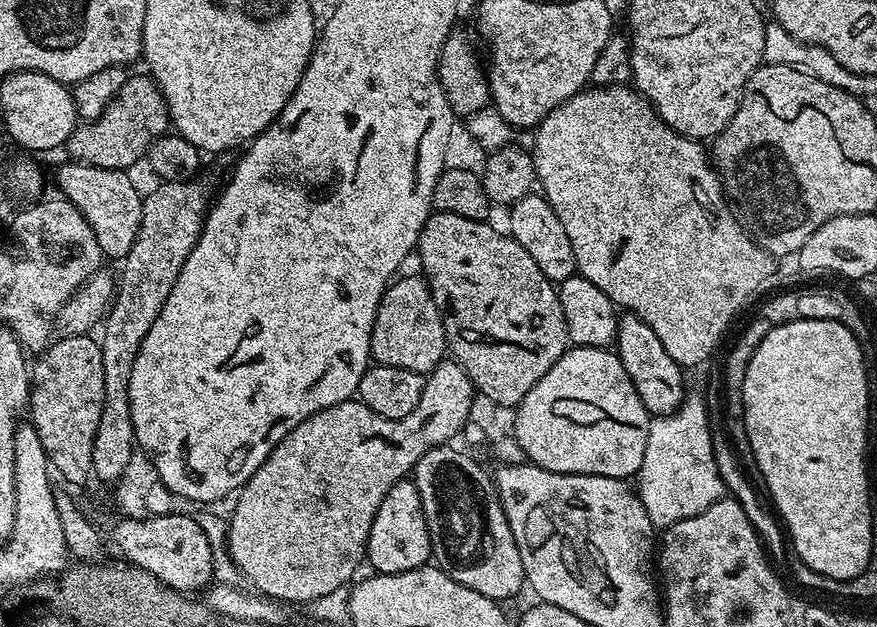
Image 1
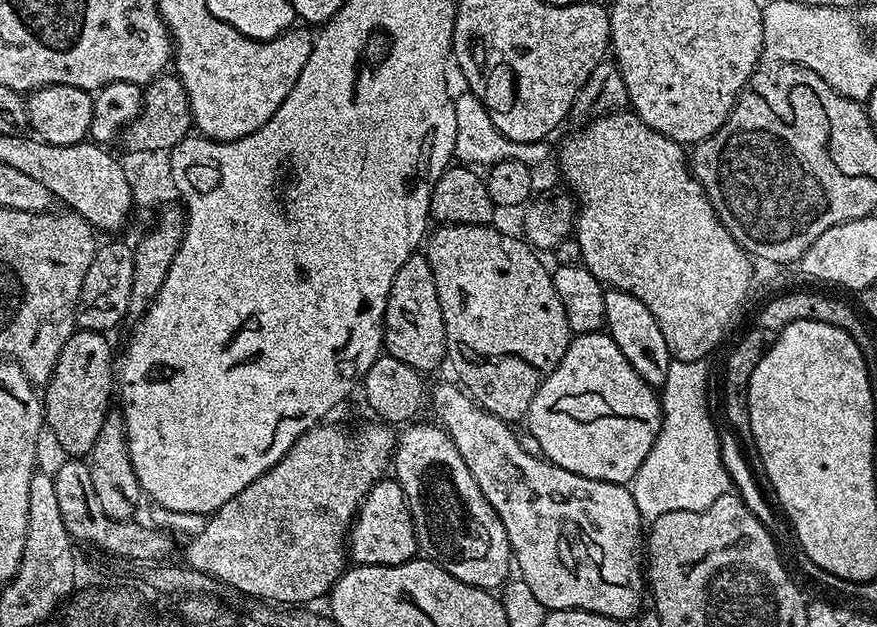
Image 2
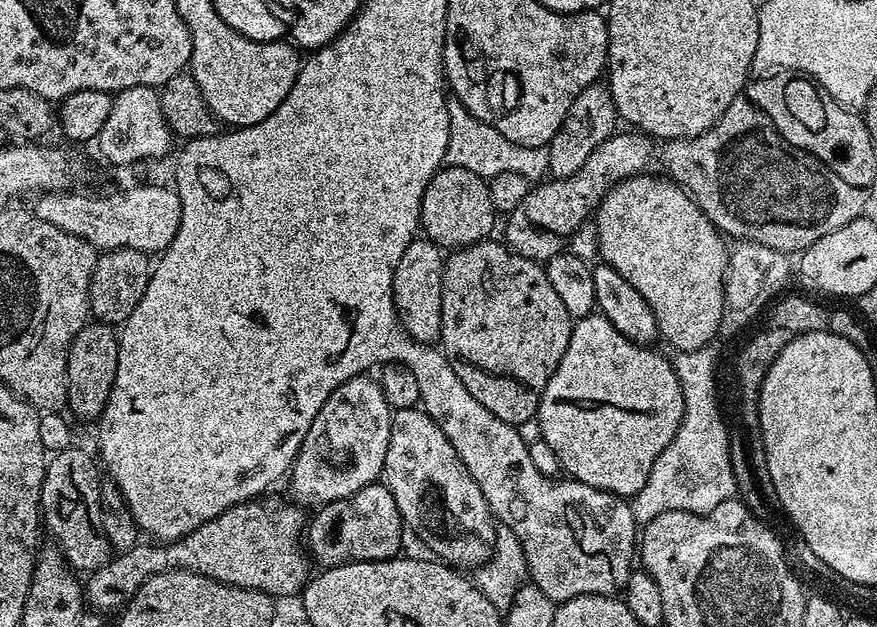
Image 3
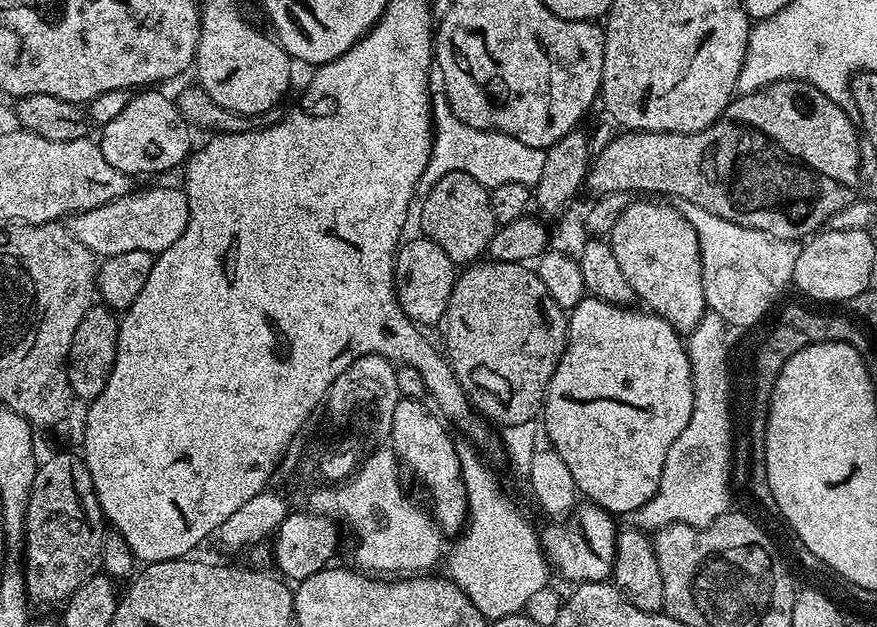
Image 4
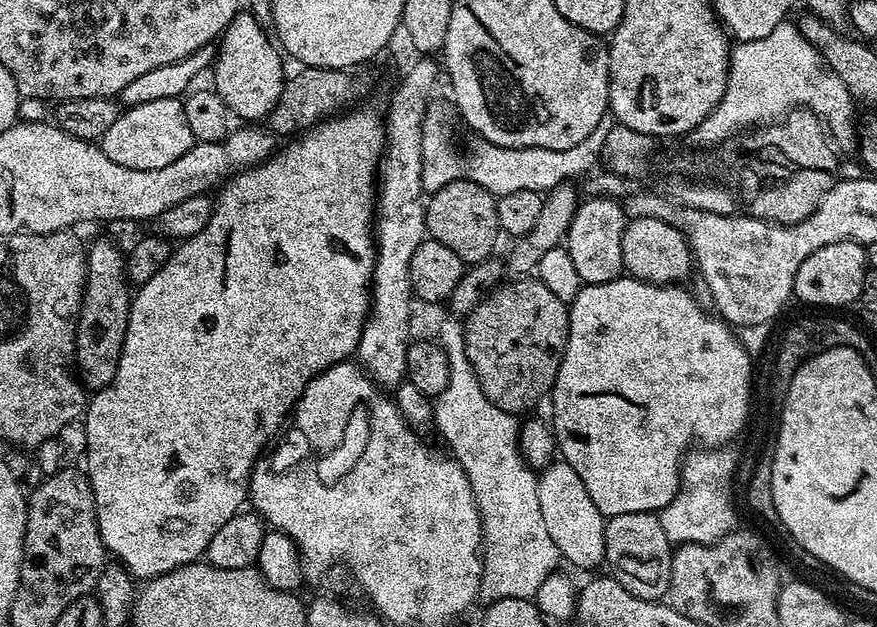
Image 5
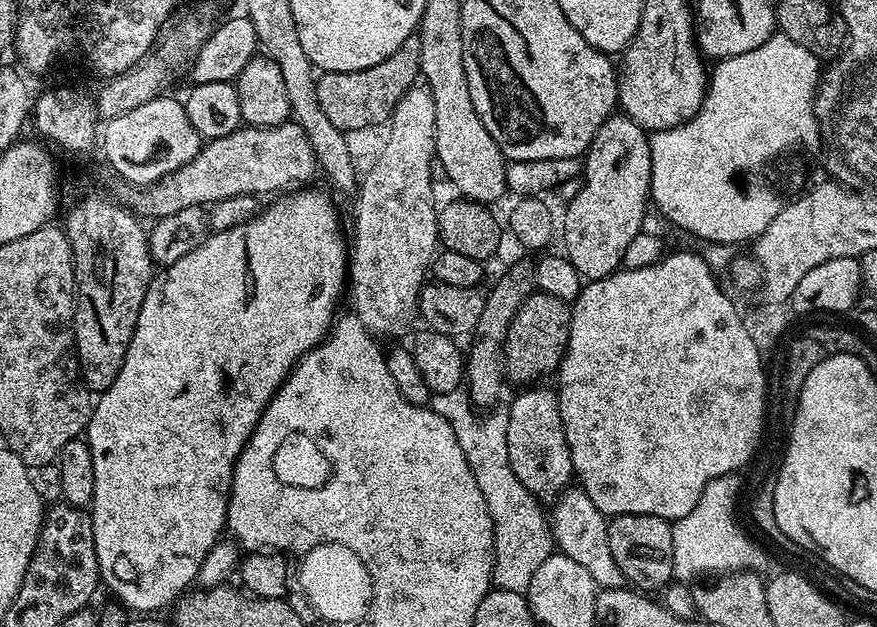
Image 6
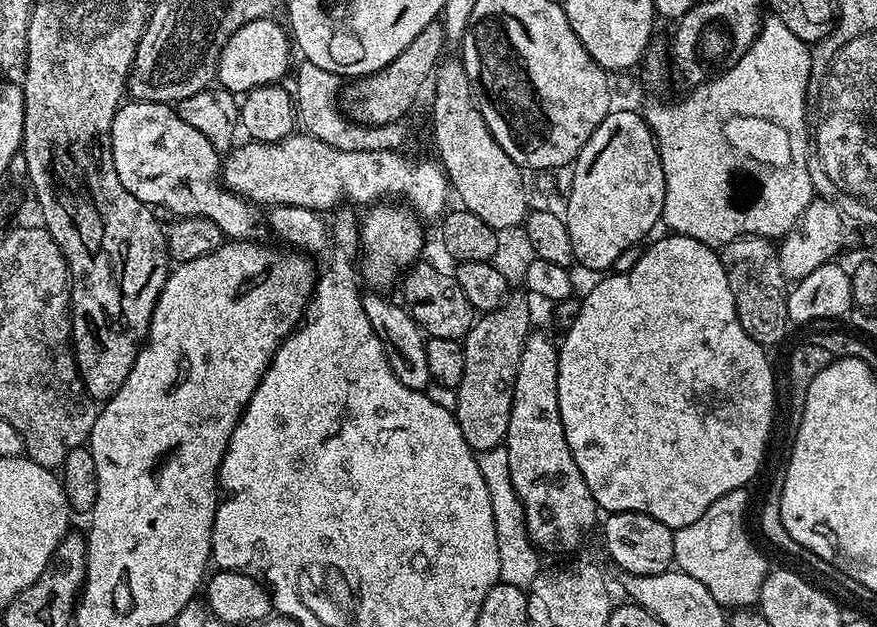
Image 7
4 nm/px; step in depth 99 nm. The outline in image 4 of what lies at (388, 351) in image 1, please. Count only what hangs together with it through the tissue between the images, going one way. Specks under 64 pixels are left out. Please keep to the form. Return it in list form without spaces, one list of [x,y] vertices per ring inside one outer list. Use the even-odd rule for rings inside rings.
[[[427,238],[419,239],[405,239],[397,251],[396,297],[404,313],[416,321],[417,325],[439,325],[448,314],[448,303],[456,285],[458,268],[448,257],[446,250],[442,250],[442,246]]]

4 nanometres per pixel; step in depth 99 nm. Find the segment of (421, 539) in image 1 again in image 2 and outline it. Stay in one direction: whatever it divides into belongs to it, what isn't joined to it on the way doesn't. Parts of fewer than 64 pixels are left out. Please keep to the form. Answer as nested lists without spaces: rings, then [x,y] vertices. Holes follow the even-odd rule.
[[[395,478],[379,480],[360,503],[360,510],[352,522],[346,547],[353,565],[398,566],[417,555],[418,545],[414,522],[408,509],[408,499]]]

